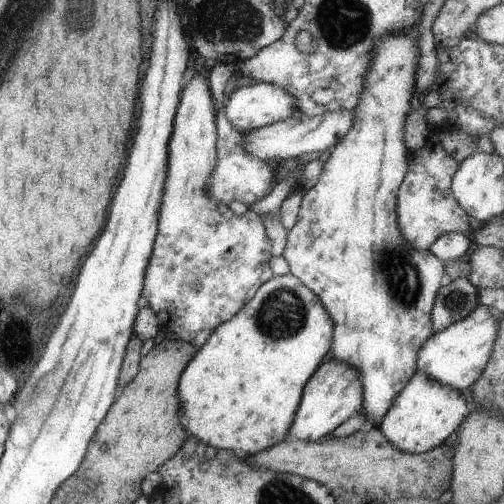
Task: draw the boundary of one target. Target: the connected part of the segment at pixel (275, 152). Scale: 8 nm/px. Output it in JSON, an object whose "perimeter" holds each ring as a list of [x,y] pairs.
{"perimeter":[[[355,108],[350,111],[346,109],[328,111],[313,117],[304,116],[301,119],[290,117],[271,125],[252,129],[243,136],[244,150],[260,161],[281,162],[286,159],[317,156],[326,149],[332,149],[341,138],[347,135],[349,128],[353,125],[354,111]]]}

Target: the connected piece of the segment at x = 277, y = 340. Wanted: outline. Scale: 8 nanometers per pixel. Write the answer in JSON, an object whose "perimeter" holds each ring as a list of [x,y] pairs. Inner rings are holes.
{"perimeter":[[[291,272],[282,276],[273,276],[270,280],[267,280],[258,288],[252,300],[249,300],[234,318],[223,322],[214,329],[214,332],[211,332],[210,338],[198,349],[194,358],[188,362],[184,372],[182,372],[178,383],[178,394],[181,402],[180,420],[187,432],[187,436],[195,436],[208,446],[250,457],[257,452],[266,450],[290,438],[290,425],[302,400],[304,386],[306,386],[310,377],[322,364],[322,360],[328,354],[328,350],[331,349],[333,326],[333,320],[330,318],[322,302],[320,302],[320,299],[309,288],[306,288],[304,283],[298,280]]]}

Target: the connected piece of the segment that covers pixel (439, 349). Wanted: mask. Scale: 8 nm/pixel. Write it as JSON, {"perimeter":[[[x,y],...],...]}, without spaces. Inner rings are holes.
{"perimeter":[[[479,304],[466,318],[434,332],[418,351],[418,370],[439,383],[468,394],[490,360],[498,336],[500,315],[489,306]]]}

